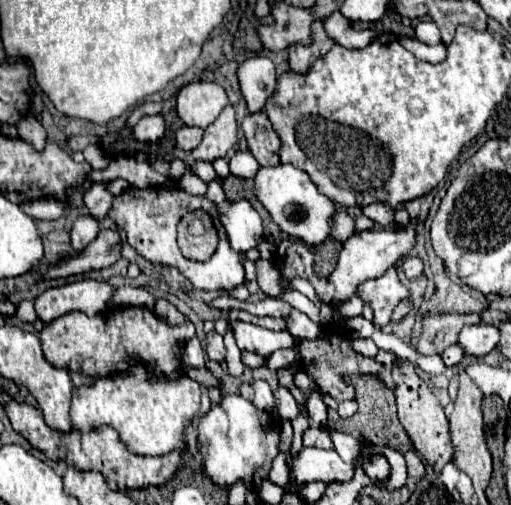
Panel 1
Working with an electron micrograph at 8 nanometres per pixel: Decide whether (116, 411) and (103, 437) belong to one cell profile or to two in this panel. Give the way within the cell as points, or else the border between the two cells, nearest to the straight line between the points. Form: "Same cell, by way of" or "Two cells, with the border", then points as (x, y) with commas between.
Two cells, with the border (77, 430), (89, 432), (90, 430), (97, 429), (97, 427), (101, 427), (101, 425), (112, 427), (118, 433), (120, 442), (128, 450)

